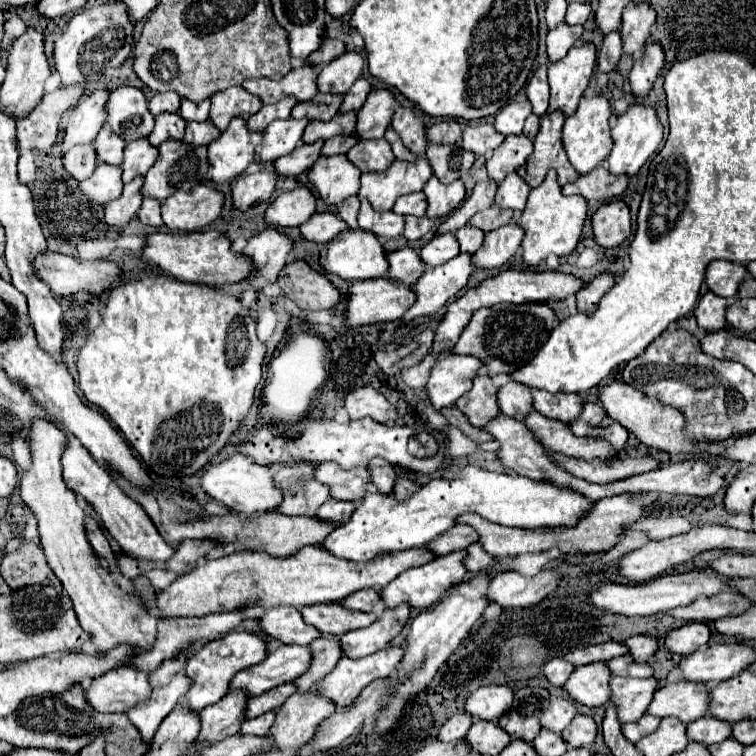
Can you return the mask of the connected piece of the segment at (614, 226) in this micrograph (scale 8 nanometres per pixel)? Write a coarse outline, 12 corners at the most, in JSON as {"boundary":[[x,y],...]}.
{"boundary":[[614,199],[592,215],[594,239],[618,247],[630,237],[630,209]]}

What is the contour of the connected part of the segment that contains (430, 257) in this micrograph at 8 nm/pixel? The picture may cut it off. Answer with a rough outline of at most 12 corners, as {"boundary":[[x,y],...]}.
{"boundary":[[454,233],[434,235],[420,251],[428,267],[438,267],[456,257]]}

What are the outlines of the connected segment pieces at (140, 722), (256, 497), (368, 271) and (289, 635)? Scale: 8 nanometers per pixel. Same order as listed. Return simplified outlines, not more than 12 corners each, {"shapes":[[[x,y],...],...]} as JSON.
{"shapes":[[[176,673],[170,685],[152,691],[128,711],[144,741],[182,703],[192,681]],[[240,453],[208,463],[208,497],[244,515],[274,509],[272,469]],[[342,231],[320,251],[326,271],[348,281],[388,273],[374,233]],[[272,607],[260,619],[266,635],[310,645],[320,631],[294,607]]]}

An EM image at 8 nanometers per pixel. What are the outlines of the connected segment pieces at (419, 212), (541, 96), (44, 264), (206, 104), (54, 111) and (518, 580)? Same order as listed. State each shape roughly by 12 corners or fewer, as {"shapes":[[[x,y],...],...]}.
{"shapes":[[[424,193],[402,195],[394,209],[400,215],[426,215]],[[540,65],[526,85],[532,113],[548,109],[550,85],[546,65]],[[46,251],[34,273],[54,295],[92,295],[112,287],[110,261]],[[182,99],[180,115],[186,121],[206,121],[210,99],[194,103]],[[84,85],[59,88],[18,119],[20,151],[56,143],[60,115]],[[556,571],[522,577],[496,573],[488,603],[506,611],[532,607],[560,583]]]}

